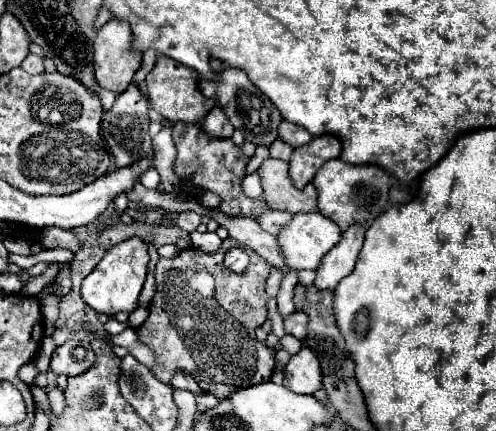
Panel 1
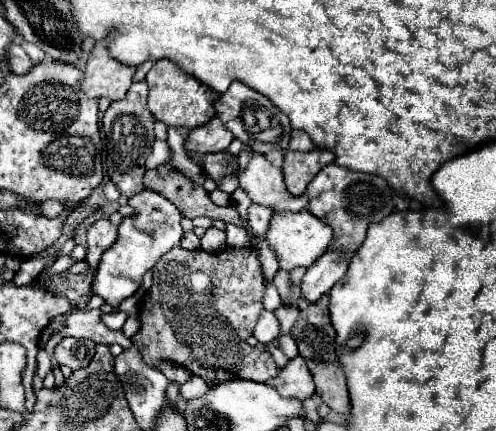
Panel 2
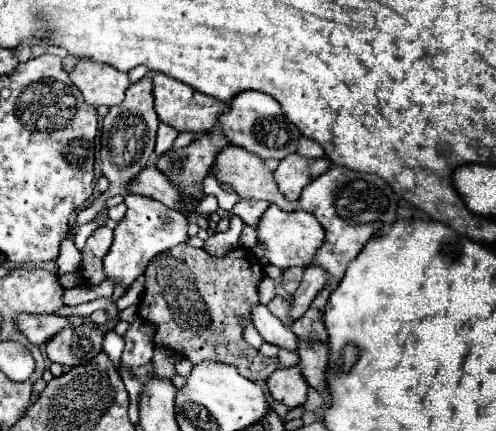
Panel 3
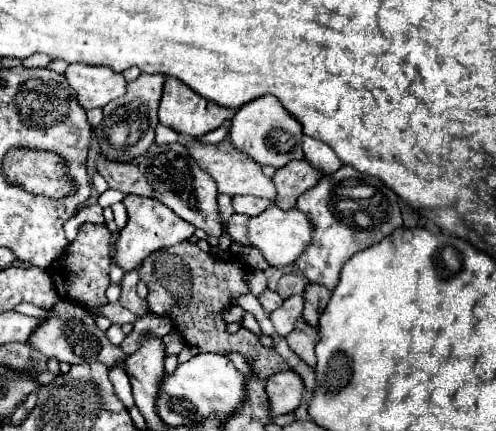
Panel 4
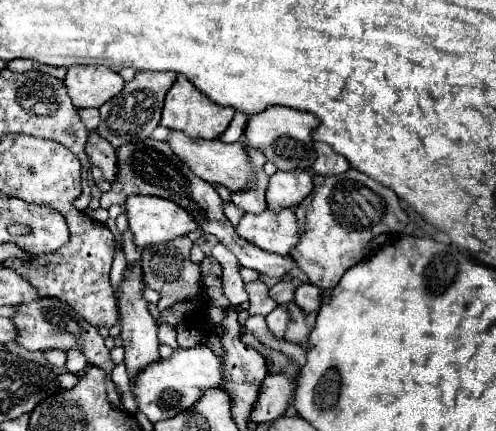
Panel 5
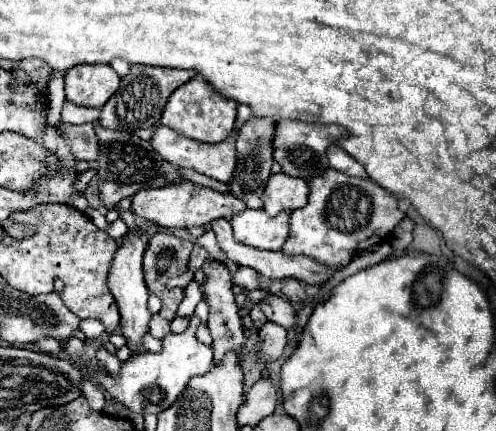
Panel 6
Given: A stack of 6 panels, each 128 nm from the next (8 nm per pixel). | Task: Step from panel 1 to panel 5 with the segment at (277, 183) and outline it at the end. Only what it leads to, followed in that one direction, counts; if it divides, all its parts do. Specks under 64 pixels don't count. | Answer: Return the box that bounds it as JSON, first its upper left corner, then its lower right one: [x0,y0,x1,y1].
[166,132,256,192]

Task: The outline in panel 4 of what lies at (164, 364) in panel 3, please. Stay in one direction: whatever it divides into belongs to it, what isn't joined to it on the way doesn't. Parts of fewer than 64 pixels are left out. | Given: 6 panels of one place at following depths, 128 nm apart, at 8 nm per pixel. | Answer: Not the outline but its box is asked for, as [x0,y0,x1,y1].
[162,332,184,356]

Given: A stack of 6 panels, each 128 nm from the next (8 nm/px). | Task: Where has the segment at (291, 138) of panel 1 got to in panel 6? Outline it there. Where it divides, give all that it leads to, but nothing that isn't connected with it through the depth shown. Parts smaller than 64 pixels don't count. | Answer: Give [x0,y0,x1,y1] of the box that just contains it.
[328,144,366,176]

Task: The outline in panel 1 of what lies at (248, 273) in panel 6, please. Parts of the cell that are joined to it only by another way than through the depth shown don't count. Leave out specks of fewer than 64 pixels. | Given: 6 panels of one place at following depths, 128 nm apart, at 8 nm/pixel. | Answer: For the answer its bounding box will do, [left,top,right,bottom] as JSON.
[284,312,308,340]

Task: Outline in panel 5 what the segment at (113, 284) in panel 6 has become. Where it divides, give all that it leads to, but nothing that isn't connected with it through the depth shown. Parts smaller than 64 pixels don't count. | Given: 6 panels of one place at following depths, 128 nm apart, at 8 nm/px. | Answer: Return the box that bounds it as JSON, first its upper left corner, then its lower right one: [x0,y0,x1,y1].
[118,262,160,382]

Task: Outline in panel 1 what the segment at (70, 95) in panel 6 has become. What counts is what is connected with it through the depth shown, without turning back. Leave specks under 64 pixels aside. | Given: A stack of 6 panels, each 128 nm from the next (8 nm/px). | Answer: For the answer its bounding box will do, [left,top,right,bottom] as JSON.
[94,20,140,92]

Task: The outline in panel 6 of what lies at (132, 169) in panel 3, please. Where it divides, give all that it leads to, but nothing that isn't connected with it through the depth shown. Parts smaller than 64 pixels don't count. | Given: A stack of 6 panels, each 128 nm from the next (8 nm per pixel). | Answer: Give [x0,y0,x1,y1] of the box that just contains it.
[100,66,196,132]

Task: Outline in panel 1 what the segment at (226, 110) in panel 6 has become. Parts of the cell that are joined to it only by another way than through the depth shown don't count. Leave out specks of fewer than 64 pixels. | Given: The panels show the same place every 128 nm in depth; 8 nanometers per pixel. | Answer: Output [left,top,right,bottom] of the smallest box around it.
[146,56,216,122]

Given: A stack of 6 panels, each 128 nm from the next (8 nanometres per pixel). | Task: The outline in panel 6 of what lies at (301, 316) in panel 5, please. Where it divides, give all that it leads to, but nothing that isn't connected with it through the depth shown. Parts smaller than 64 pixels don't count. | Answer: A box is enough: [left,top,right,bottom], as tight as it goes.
[260,296,296,330]

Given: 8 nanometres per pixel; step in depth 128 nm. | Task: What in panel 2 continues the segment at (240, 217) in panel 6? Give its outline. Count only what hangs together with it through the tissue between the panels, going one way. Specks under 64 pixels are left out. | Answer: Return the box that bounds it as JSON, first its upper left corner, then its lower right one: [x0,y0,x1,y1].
[266,210,332,270]

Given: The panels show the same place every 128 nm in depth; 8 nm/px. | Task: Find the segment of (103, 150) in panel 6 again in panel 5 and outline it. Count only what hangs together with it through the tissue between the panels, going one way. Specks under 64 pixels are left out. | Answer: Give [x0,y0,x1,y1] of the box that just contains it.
[100,138,294,278]

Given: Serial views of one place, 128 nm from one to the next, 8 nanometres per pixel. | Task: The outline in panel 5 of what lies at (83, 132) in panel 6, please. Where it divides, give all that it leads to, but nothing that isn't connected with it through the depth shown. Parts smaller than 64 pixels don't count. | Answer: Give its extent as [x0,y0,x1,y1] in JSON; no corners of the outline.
[86,132,118,182]

